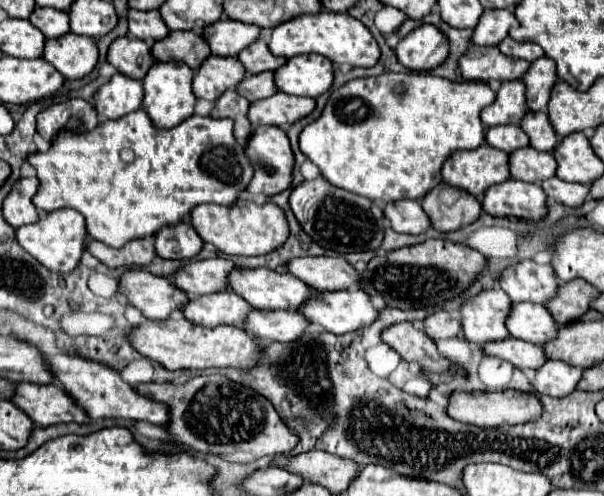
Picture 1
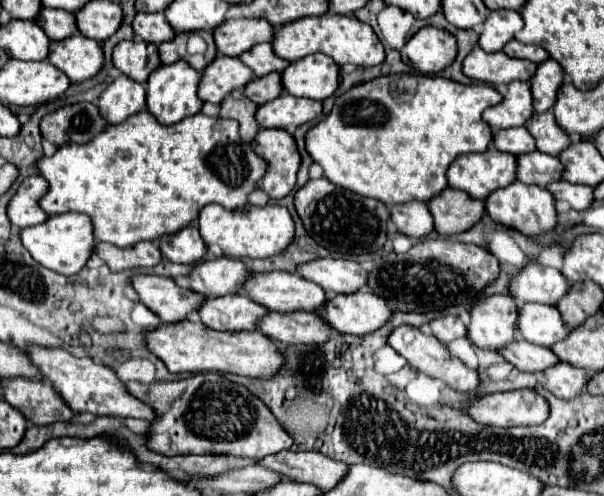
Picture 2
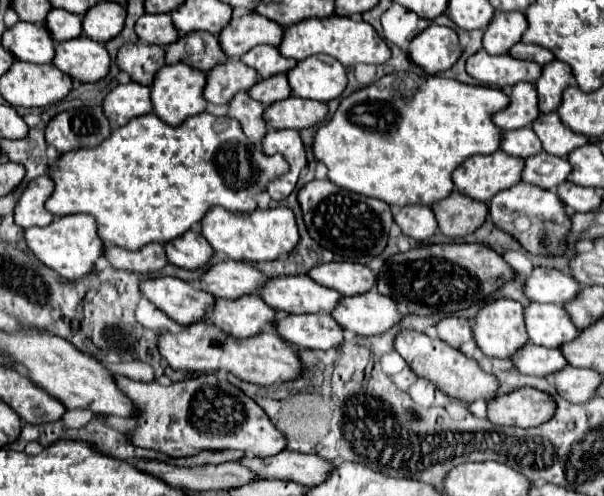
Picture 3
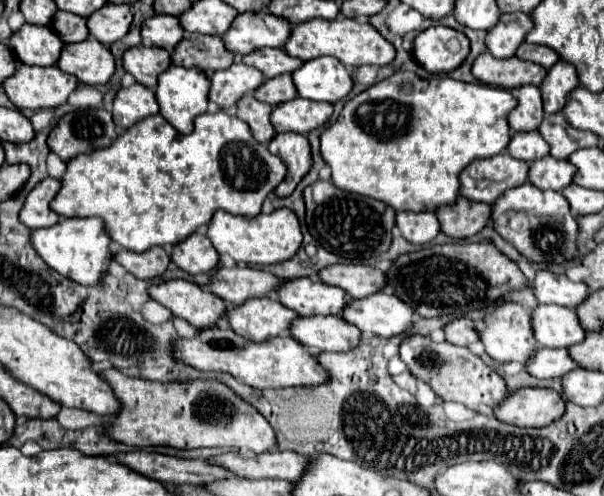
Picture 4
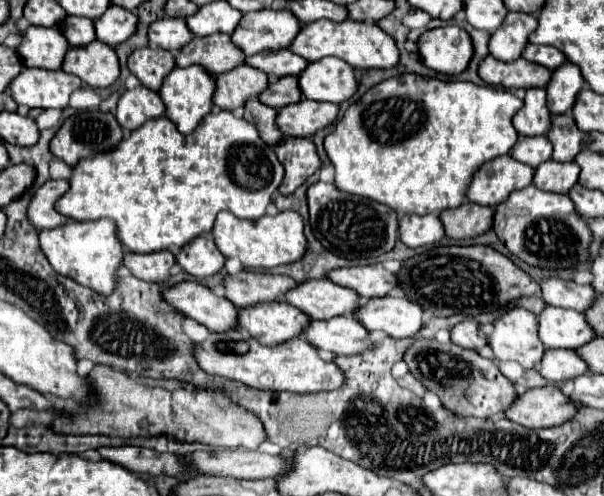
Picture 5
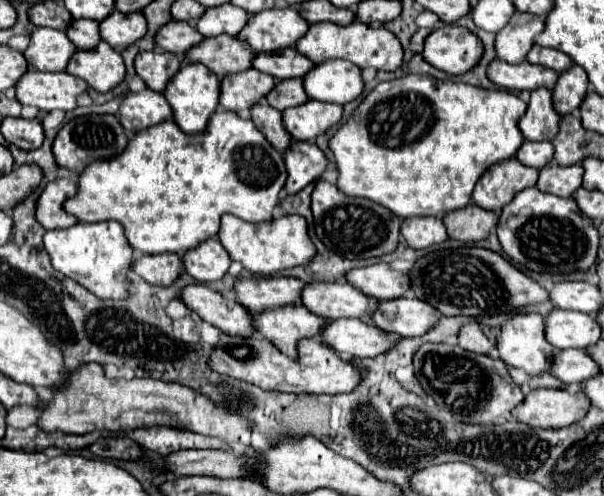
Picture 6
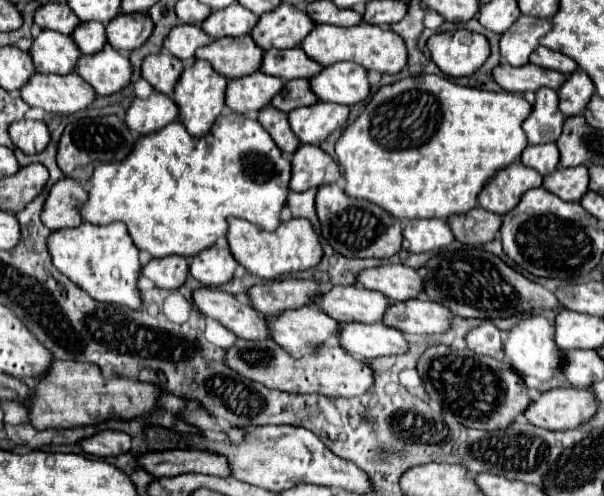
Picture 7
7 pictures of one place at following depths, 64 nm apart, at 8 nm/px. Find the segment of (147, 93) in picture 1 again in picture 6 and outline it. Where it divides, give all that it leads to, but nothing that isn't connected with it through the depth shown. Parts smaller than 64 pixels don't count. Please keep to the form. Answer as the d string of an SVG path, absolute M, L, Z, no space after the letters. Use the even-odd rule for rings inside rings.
M188 64L188 66L180 68L178 74L170 80L170 86L166 88L164 96L166 96L166 100L172 106L174 122L178 122L178 126L186 134L198 134L198 132L206 130L210 116L218 108L220 78L212 70L208 70L206 66L202 66L202 64Z

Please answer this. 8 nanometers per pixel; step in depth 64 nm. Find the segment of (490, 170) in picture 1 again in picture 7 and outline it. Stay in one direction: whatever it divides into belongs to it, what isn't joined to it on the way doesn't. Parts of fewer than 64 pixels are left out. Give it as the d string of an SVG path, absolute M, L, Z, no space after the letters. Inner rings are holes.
M514 162L514 166L508 166L506 170L498 172L498 178L494 178L490 186L486 186L478 204L488 212L504 216L518 206L518 202L528 190L540 186L542 176L536 170L530 170L520 162Z

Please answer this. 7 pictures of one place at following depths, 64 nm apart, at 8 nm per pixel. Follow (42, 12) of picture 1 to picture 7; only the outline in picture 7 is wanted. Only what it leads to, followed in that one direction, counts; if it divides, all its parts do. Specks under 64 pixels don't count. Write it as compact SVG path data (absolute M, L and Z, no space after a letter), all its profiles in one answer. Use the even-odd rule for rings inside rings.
M82 22L78 30L72 34L74 42L82 50L82 54L96 54L100 52L108 38L106 38L106 26L102 22Z

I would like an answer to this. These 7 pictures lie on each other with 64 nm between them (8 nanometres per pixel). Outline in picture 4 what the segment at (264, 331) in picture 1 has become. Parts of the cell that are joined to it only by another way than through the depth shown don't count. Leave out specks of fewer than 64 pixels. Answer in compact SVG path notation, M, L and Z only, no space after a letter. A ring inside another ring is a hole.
M308 316L298 318L292 326L292 336L298 338L312 354L314 352L346 352L360 344L362 332L342 316Z

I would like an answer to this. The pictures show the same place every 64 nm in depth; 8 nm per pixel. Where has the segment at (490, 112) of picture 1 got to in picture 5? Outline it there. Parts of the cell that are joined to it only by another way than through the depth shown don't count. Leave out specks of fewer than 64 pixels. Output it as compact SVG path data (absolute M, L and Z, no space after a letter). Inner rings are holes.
M544 88L526 90L524 106L512 120L520 136L546 136L552 124L552 114L546 104Z

